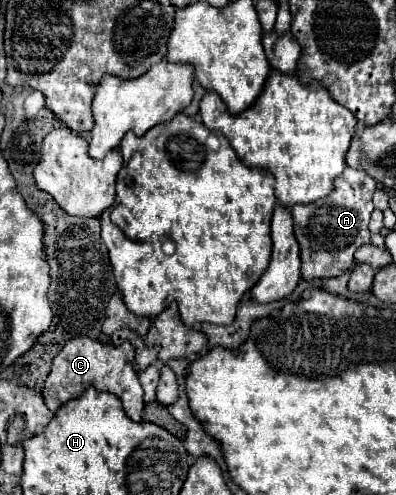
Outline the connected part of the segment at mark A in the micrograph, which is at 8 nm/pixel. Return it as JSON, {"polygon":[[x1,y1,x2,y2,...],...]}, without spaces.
{"polygon":[[344,168,344,172,334,180,334,190,328,198,310,202,306,206,292,206,294,216,294,234,300,244,302,258,302,276,304,278,332,278,354,266,354,252,362,244,370,242,370,214,372,194,376,182,362,170]]}

